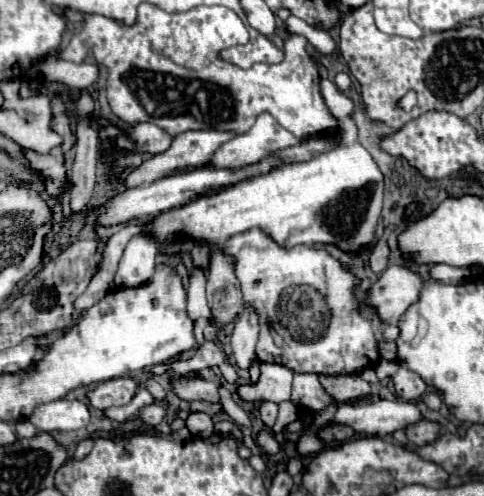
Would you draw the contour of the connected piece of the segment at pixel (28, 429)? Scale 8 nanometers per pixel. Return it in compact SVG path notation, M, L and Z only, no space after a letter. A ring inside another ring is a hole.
M18 421L16 423L16 435L20 439L28 439L28 437L36 437L40 431L30 423L30 421Z

